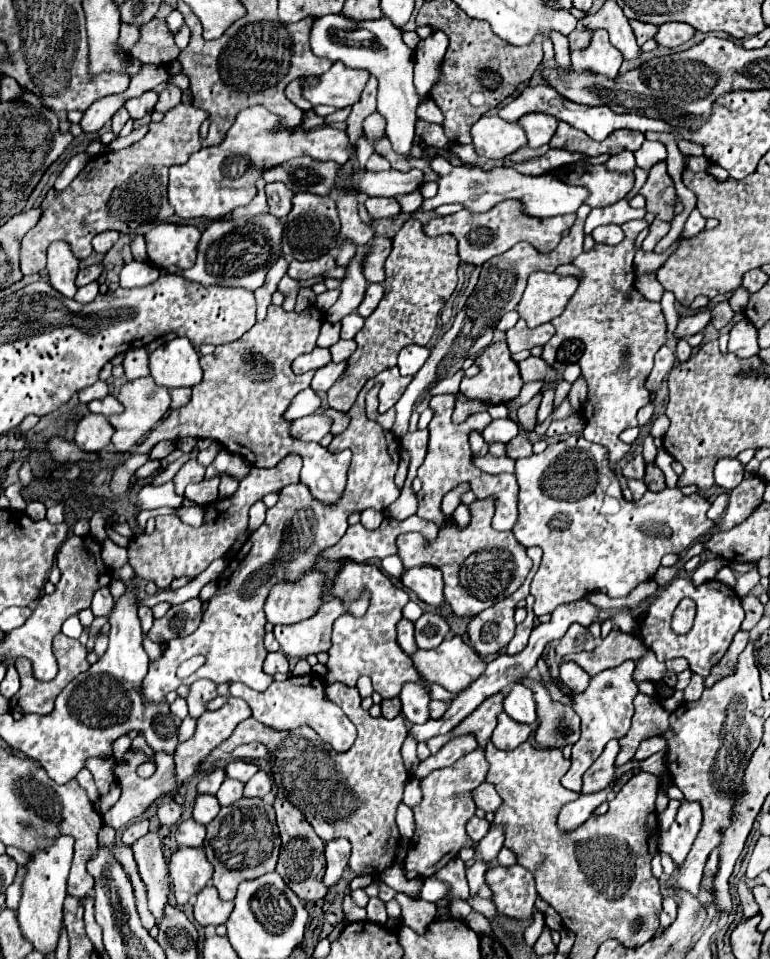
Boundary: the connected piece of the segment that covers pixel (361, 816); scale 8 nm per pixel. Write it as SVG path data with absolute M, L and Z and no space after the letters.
M331 683L327 687L327 695L331 701L335 701L345 711L349 721L357 727L357 739L349 751L343 751L343 753L333 751L331 745L321 743L319 735L315 731L311 731L309 727L299 727L295 731L275 731L275 729L263 727L253 717L241 721L235 727L233 735L225 743L221 743L221 747L217 751L231 753L235 747L245 745L245 743L263 743L271 755L273 779L277 783L281 797L289 799L305 815L305 819L313 825L315 833L325 843L329 843L333 839L341 839L341 837L351 841L353 851L351 851L351 859L349 859L349 869L355 875L377 877L395 863L395 853L397 853L395 851L397 847L389 847L389 841L399 841L395 813L403 801L403 789L409 781L409 773L407 773L403 757L401 757L401 748L407 737L407 723L405 723L403 715L397 715L391 721L385 717L377 717L377 719L371 717L369 711L361 709L361 695L359 695L357 687L345 687L343 683Z

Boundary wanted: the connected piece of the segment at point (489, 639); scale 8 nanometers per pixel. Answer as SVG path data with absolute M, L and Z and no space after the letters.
M529 547L527 555L533 561L533 569L527 575L525 583L513 595L503 599L501 603L475 615L469 623L469 641L471 641L471 647L479 655L495 655L513 639L515 605L519 599L525 599L530 594L531 581L533 581L533 575L541 563L543 551L539 547Z

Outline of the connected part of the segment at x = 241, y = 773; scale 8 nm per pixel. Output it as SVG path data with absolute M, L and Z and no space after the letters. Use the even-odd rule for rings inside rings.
M231 761L231 763L225 767L227 777L239 779L241 783L247 783L257 771L259 771L259 767L257 767L255 763L249 763L249 761Z

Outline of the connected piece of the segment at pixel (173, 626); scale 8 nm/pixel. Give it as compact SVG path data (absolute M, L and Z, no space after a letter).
M189 599L181 605L173 605L165 617L155 619L147 637L155 643L167 643L175 637L191 635L201 623L201 601Z

